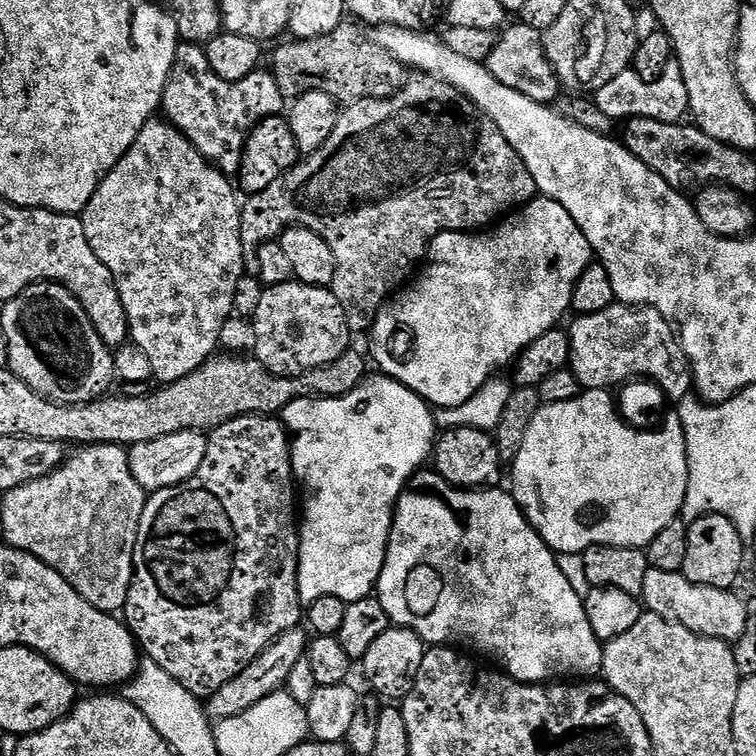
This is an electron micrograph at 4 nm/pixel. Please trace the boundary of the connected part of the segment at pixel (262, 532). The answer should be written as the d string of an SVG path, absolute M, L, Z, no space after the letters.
M243 416L242 418L234 418L230 422L226 422L222 426L212 429L208 436L208 445L206 446L206 458L202 458L202 466L198 466L198 470L191 476L189 480L184 480L180 484L175 484L169 488L159 488L157 492L151 493L147 497L144 513L140 519L140 529L138 530L138 542L136 543L136 567L132 569L132 585L130 586L130 594L126 598L126 606L122 613L122 619L131 630L136 638L136 643L142 649L143 655L147 659L158 662L158 666L162 666L162 670L166 670L166 674L170 674L170 678L178 678L178 682L182 682L182 686L186 686L186 690L190 690L196 696L207 698L213 696L218 690L222 690L222 686L226 686L226 682L230 682L238 674L242 674L242 670L246 670L246 666L250 666L250 662L254 662L254 658L258 658L258 654L262 654L267 648L273 644L278 637L286 634L290 629L297 627L302 620L302 605L300 595L298 594L298 566L300 565L300 529L298 527L298 485L295 476L292 475L292 446L290 443L290 433L284 427L283 419L276 416Z

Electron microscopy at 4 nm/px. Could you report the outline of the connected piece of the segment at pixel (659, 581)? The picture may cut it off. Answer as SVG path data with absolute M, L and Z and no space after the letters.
M649 568L646 583L642 585L642 604L647 611L658 614L675 624L686 626L699 636L734 642L746 628L748 605L739 600L735 591L714 586L698 586L684 577L683 572Z

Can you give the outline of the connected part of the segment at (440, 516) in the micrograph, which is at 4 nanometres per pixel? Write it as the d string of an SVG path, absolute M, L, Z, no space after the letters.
M421 470L408 481L407 488L398 498L396 513L392 519L392 533L388 539L386 562L382 566L380 583L378 585L378 598L386 610L389 621L393 625L414 630L424 639L428 646L463 646L473 653L481 652L492 660L497 660L499 667L509 676L519 680L522 684L543 684L545 682L560 682L571 672L577 672L580 678L596 678L601 675L604 666L604 644L590 630L590 618L586 618L584 597L577 594L574 586L566 582L566 574L558 570L557 553L549 548L547 542L528 523L520 504L511 491L499 492L499 487L493 486L487 490L469 490L455 488L452 484L440 477L434 470Z

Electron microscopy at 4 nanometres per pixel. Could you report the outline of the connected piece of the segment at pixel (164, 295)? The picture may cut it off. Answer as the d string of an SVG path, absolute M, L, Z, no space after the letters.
M153 118L142 126L138 138L126 150L126 154L113 168L102 177L100 185L94 190L90 202L86 202L84 211L79 213L82 230L86 230L86 242L90 242L90 250L98 254L98 258L110 270L114 282L118 286L118 294L122 298L122 306L128 319L128 335L131 343L150 358L152 374L161 385L173 384L186 378L194 370L198 370L207 360L211 360L217 351L216 343L224 332L224 323L236 304L236 291L240 288L240 279L244 276L244 255L246 249L240 233L241 197L234 187L233 181L216 169L203 154L185 138L174 125L164 118Z

